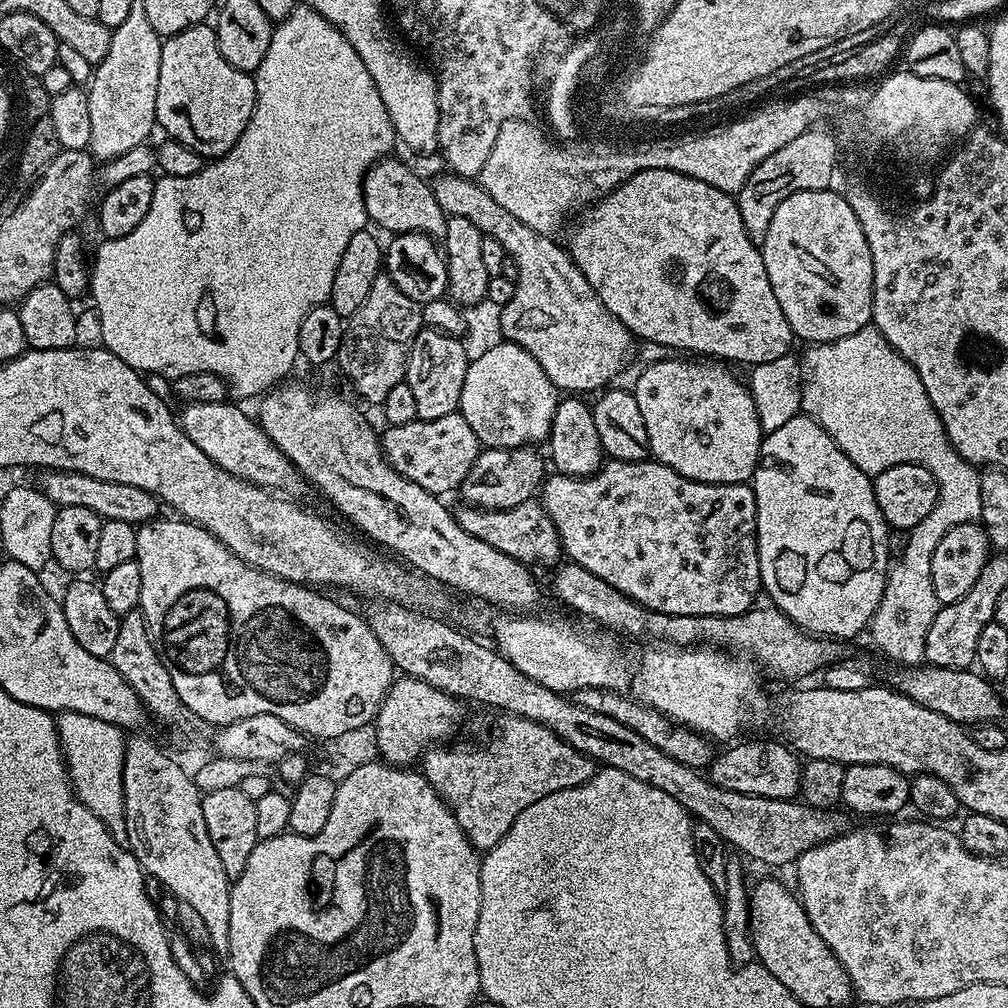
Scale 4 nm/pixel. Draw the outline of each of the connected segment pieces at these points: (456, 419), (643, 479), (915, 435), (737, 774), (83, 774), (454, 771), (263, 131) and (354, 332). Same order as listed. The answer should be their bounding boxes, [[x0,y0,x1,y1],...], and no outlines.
[[382,411,482,494],[542,458,761,616],[799,325,982,666],[710,740,802,799],[55,712,125,837],[422,714,598,850],[90,6,398,398],[335,274,425,406]]

